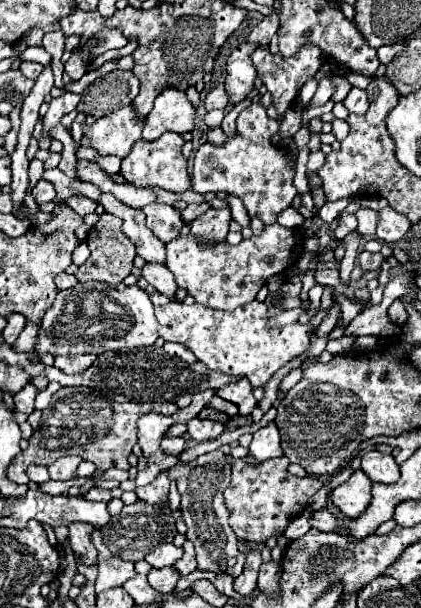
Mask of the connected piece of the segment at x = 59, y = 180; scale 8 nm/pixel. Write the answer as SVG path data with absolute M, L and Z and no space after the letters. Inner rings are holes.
M59 168L55 170L45 170L43 172L43 178L49 180L53 186L55 186L56 197L53 203L46 203L39 206L39 209L43 212L51 213L55 204L60 201L66 201L69 196L87 196L95 202L99 202L99 196L101 192L97 190L97 186L89 184L89 182L83 182L83 180L77 180L77 178L69 178L65 176Z

